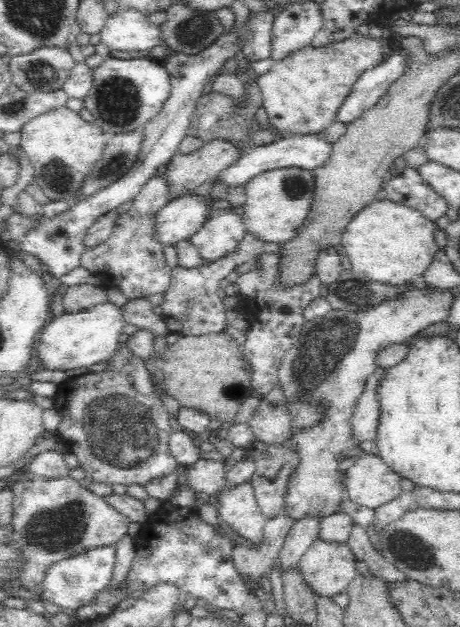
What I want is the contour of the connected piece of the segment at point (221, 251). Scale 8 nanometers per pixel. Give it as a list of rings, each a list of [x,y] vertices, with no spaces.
[[[209,208],[203,225],[188,241],[197,249],[205,262],[210,262],[231,252],[246,232],[239,210]]]

